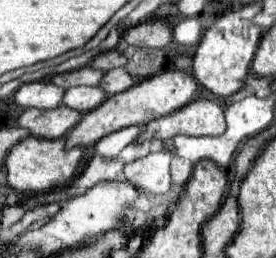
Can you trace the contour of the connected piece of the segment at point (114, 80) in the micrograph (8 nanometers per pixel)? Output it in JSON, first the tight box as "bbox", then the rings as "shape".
{"bbox":[99,68,135,94],"shape":[[[113,68],[103,76],[99,86],[105,88],[109,94],[119,94],[123,90],[129,90],[133,84],[135,80],[129,78],[129,72],[125,68]]]}

